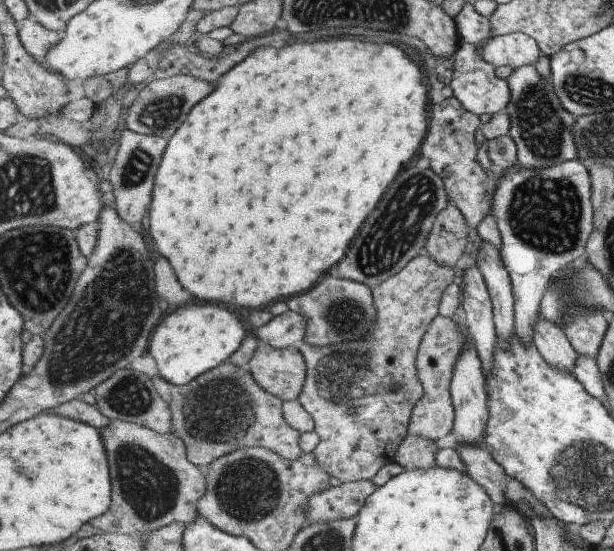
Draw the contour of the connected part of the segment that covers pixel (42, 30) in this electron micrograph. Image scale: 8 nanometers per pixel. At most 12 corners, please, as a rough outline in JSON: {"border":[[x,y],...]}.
{"border":[[34,18],[19,35],[26,50],[44,66],[49,50],[64,37]]}

